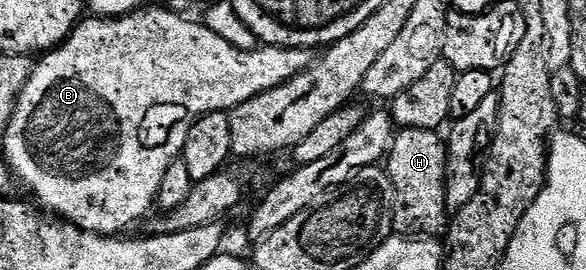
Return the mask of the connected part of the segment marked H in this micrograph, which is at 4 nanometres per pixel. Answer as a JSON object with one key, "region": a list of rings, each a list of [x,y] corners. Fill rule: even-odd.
{"region":[[[411,128],[394,137],[387,155],[393,185],[393,229],[401,236],[441,236],[447,230],[447,142],[438,131]],[[441,137],[441,138],[440,138]]]}

